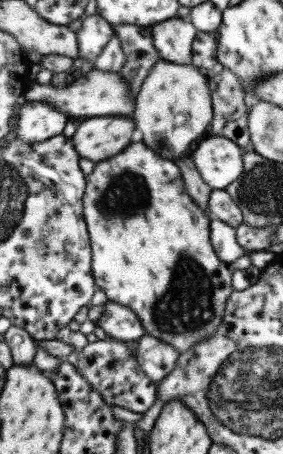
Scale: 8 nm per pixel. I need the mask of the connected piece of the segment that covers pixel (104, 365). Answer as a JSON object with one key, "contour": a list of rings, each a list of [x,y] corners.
{"contour":[[[96,335],[78,353],[76,367],[99,390],[108,405],[119,406],[134,413],[144,413],[155,401],[156,383],[151,382],[139,368],[135,351],[128,341]]]}

